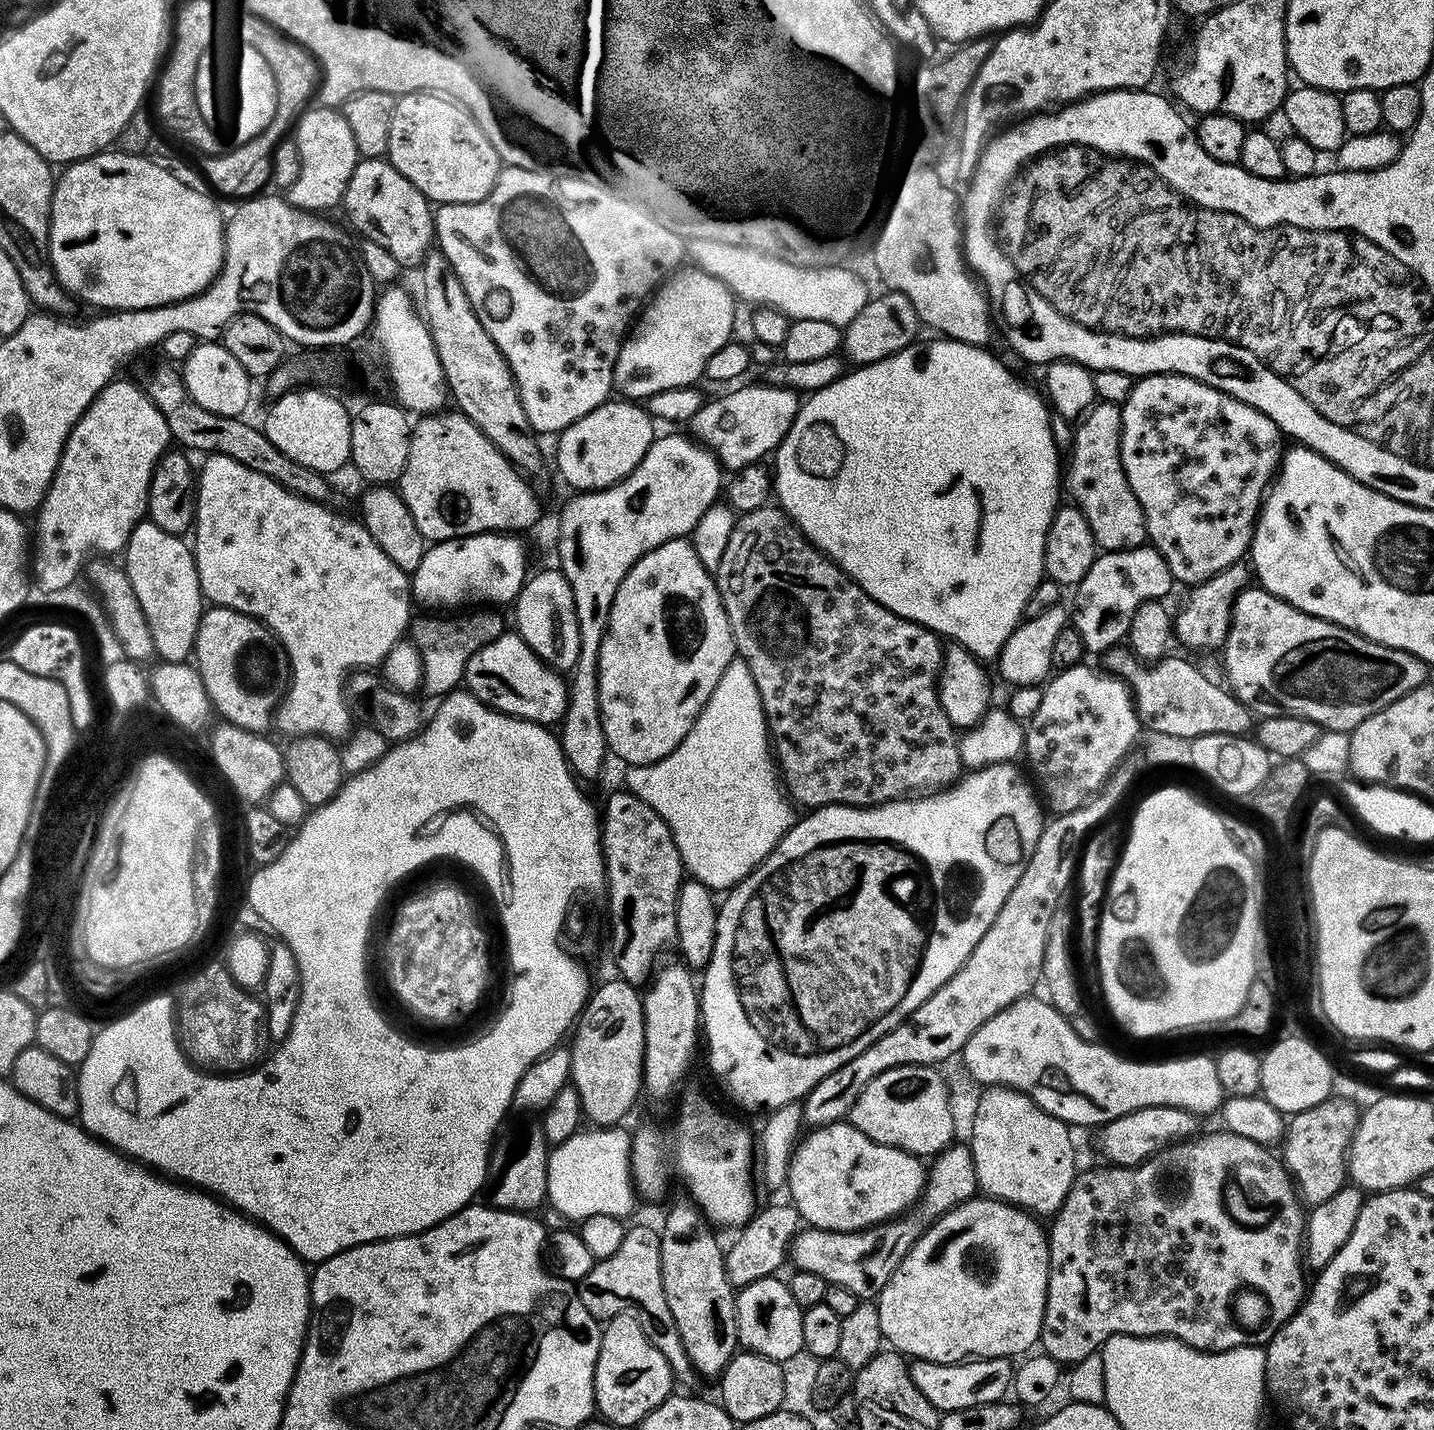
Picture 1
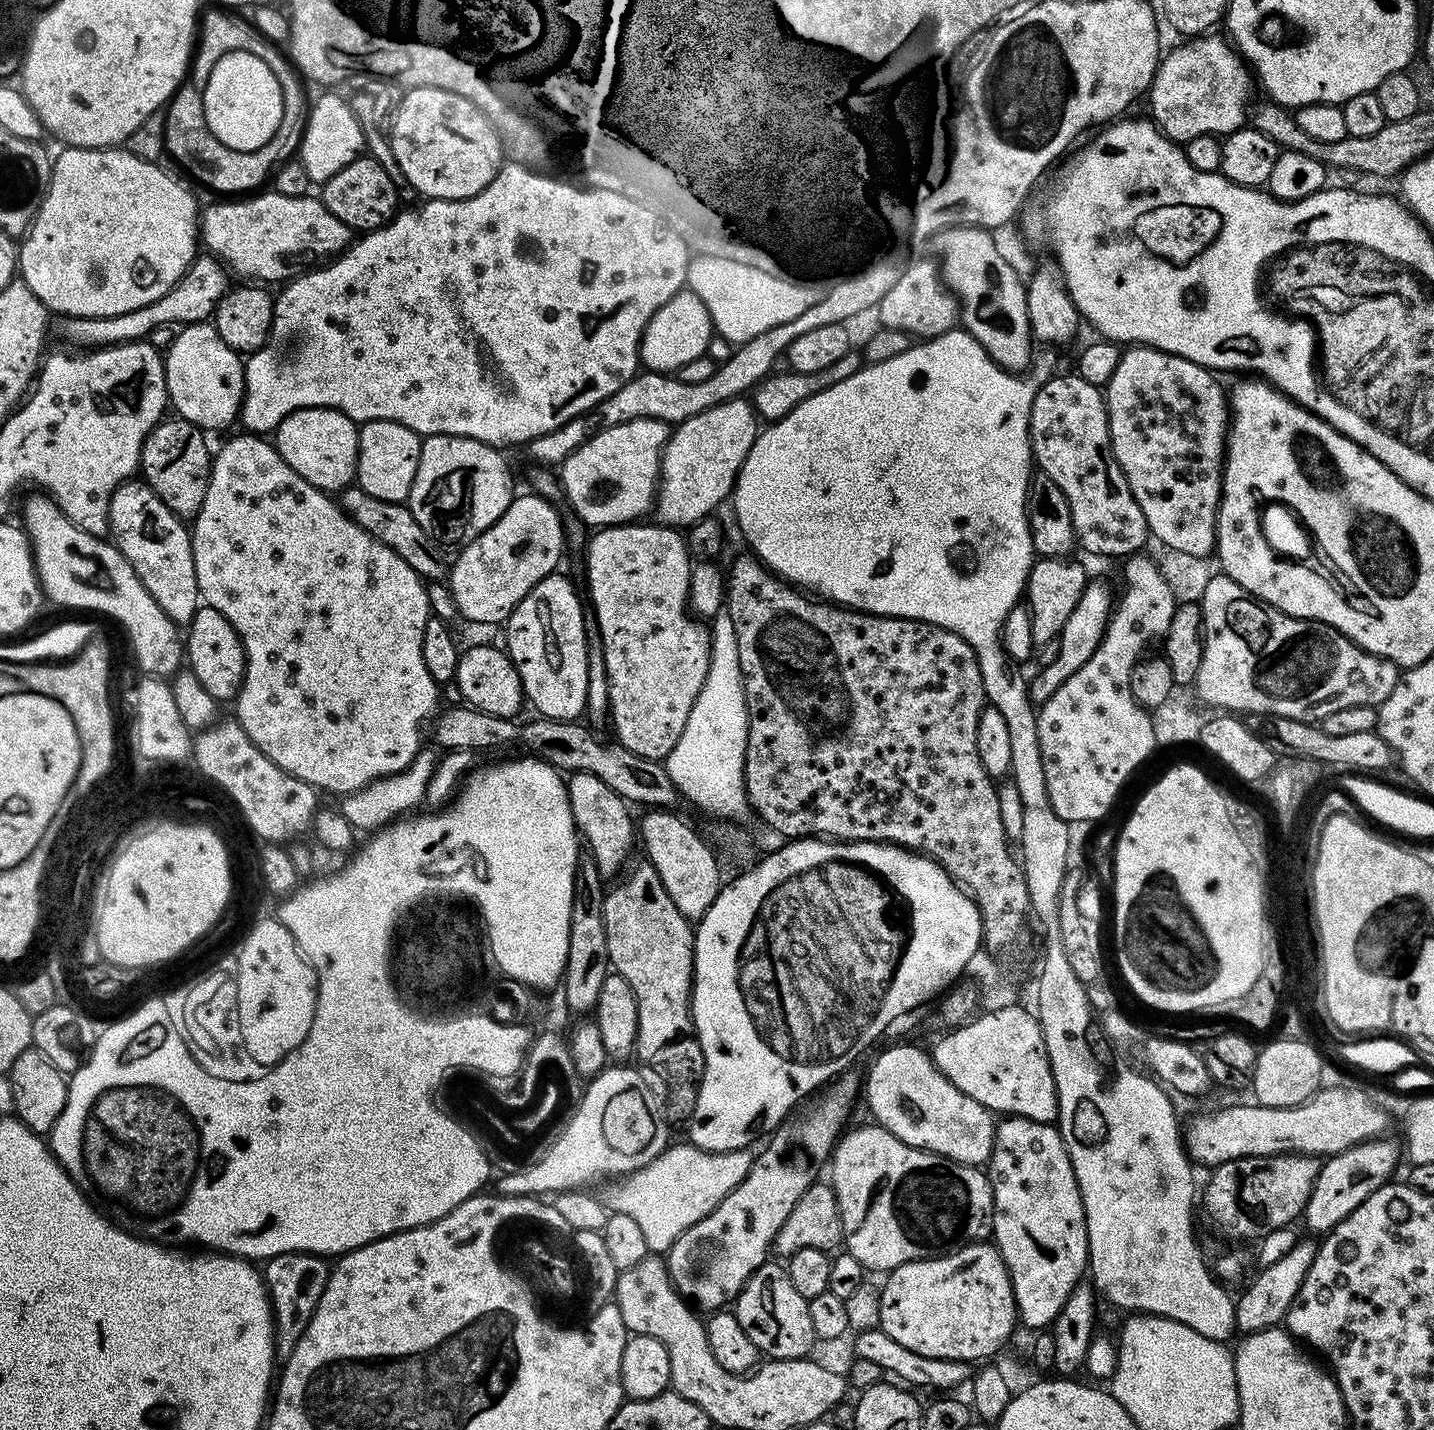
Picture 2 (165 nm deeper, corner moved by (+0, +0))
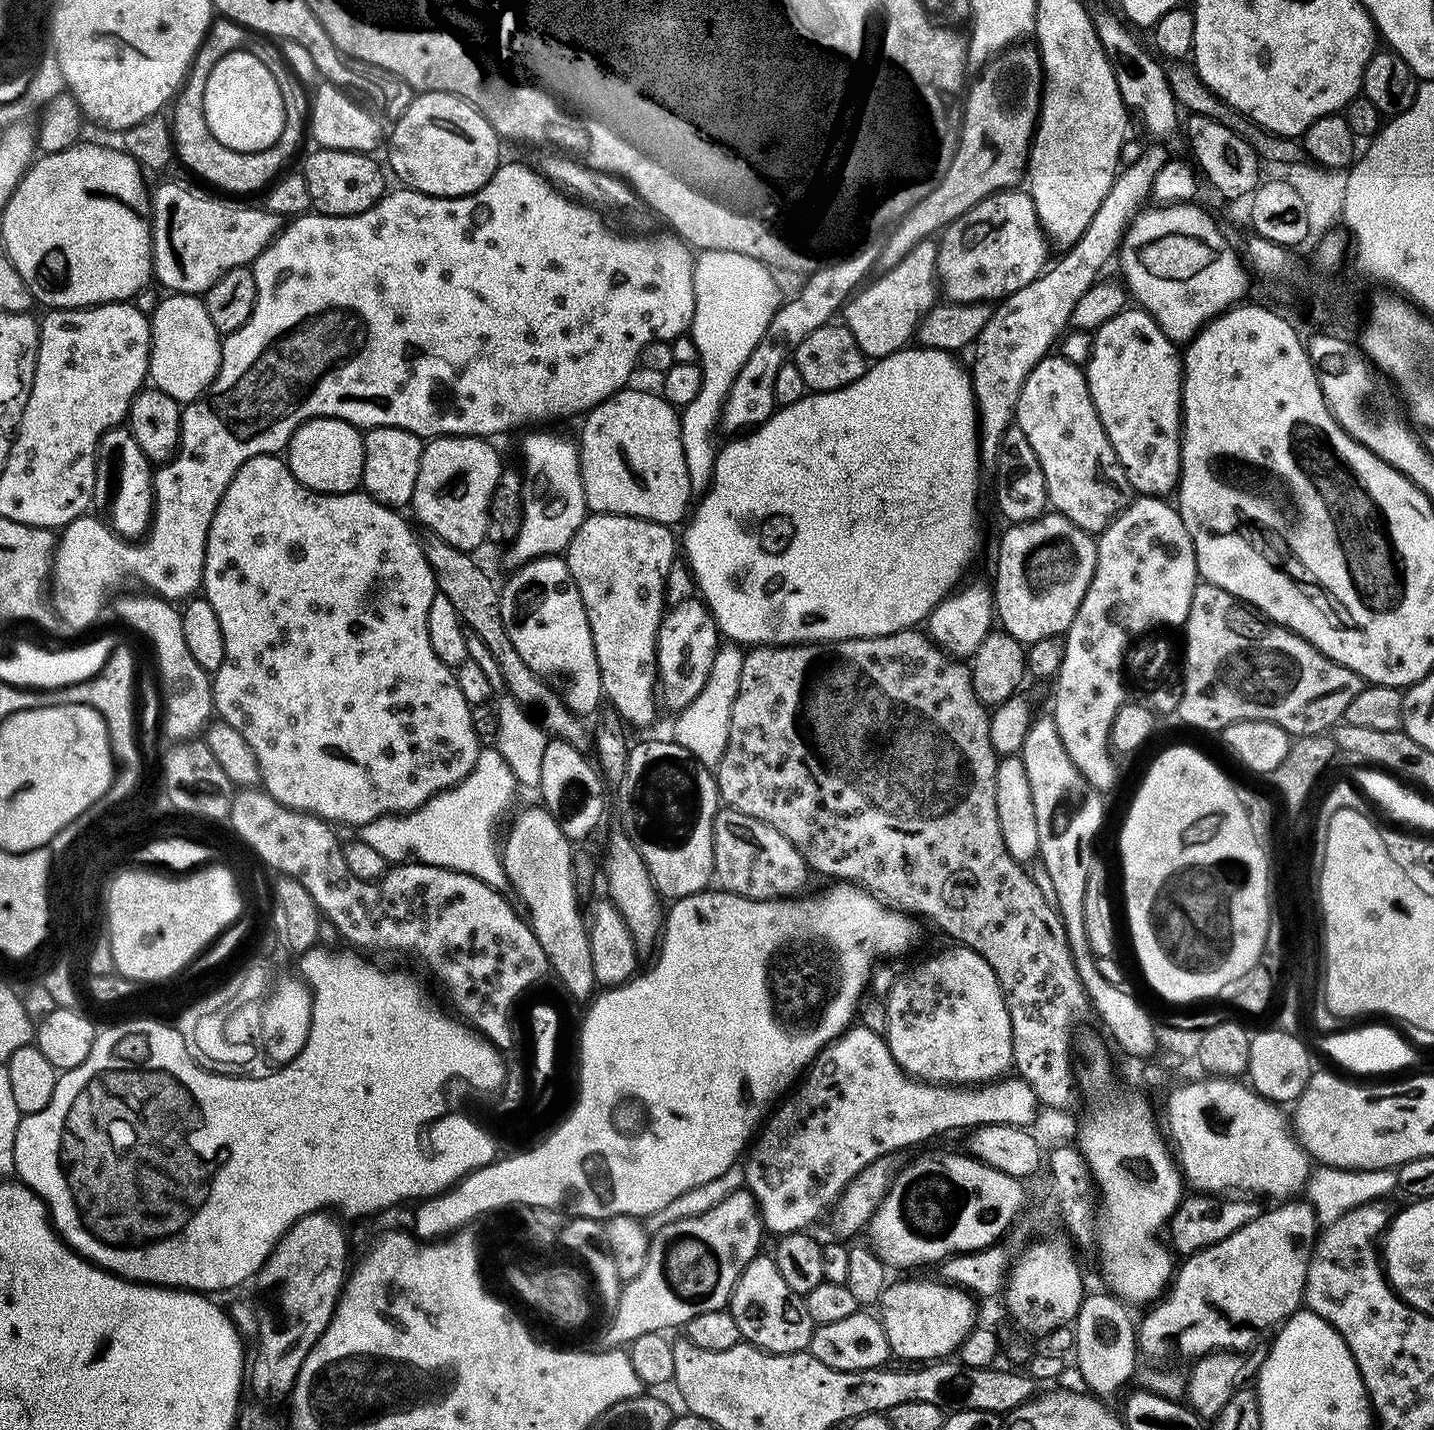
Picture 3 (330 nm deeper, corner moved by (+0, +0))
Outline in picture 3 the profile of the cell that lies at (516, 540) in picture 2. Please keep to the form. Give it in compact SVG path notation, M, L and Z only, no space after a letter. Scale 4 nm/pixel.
M532 430L528 437L520 444L520 456L524 459L524 468L522 467L522 499L524 501L524 521L520 527L520 533L517 534L515 540L512 541L508 552L504 556L504 560L511 566L519 566L528 563L529 560L536 560L539 556L554 556L563 553L567 549L568 543L574 538L574 534L578 530L578 526L582 526L585 515L588 512L588 503L584 497L584 487L582 486L582 470L580 469L580 450L575 439L567 440L564 436L559 436L556 432L536 432L540 430Z

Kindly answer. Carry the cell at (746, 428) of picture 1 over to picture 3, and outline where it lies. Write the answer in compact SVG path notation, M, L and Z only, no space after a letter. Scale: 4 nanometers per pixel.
M932 238L918 242L904 255L902 262L881 271L881 276L873 284L865 283L844 305L843 323L856 333L856 341L865 357L878 361L900 351L915 337L920 319L938 300L937 247L937 241Z

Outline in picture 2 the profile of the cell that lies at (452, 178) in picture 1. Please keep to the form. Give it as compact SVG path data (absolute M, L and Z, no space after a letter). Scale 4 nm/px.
M408 88L405 93L404 97L403 95L399 97L398 103L390 117L390 125L392 124L392 132L390 131L390 153L392 152L393 158L396 159L396 164L400 167L400 172L404 175L403 179L406 183L411 188L415 188L421 197L429 200L465 200L481 192L499 174L502 161L506 156L500 136L492 129L492 124L480 113L478 106L474 106L466 98L462 98L450 90L442 90L441 88Z

